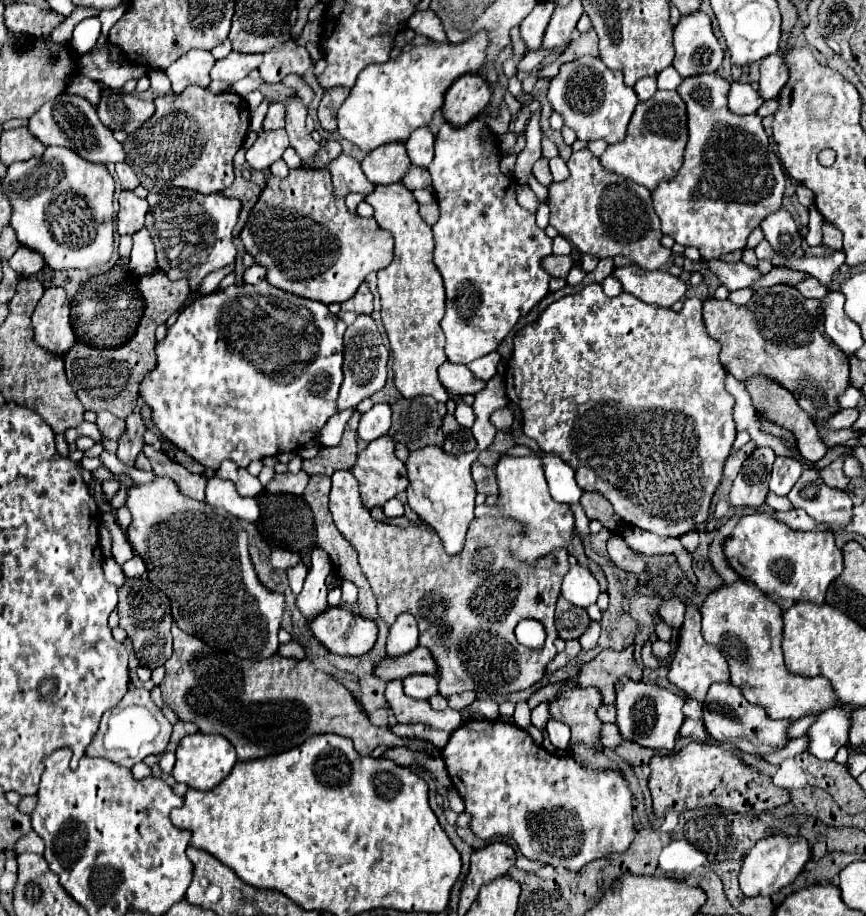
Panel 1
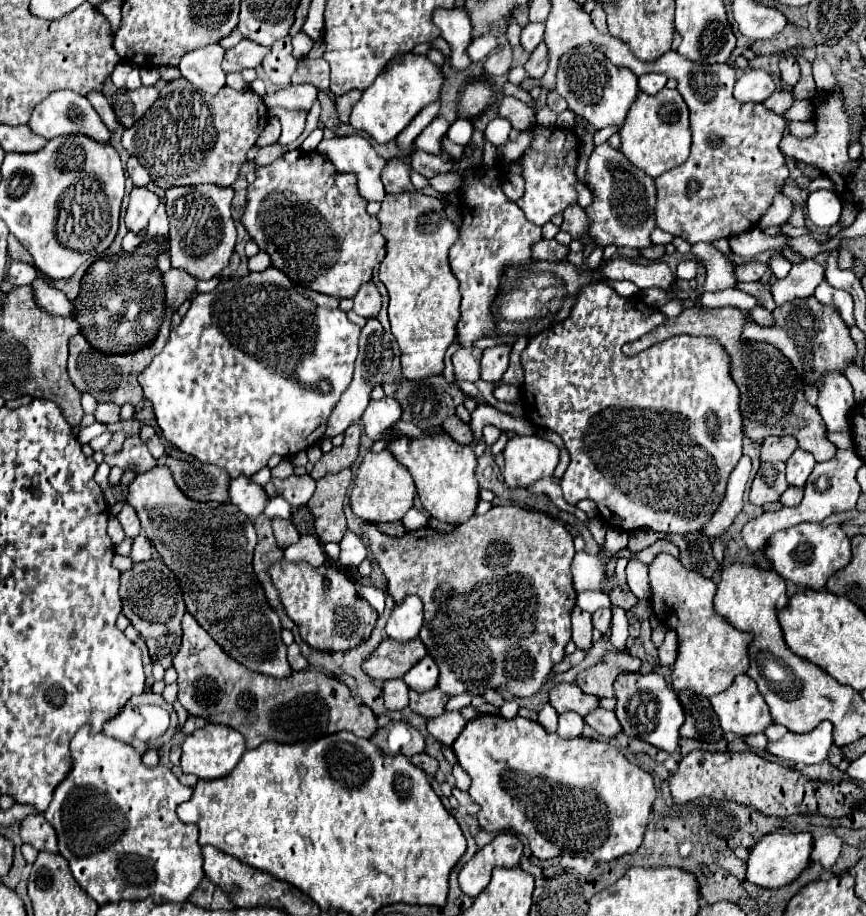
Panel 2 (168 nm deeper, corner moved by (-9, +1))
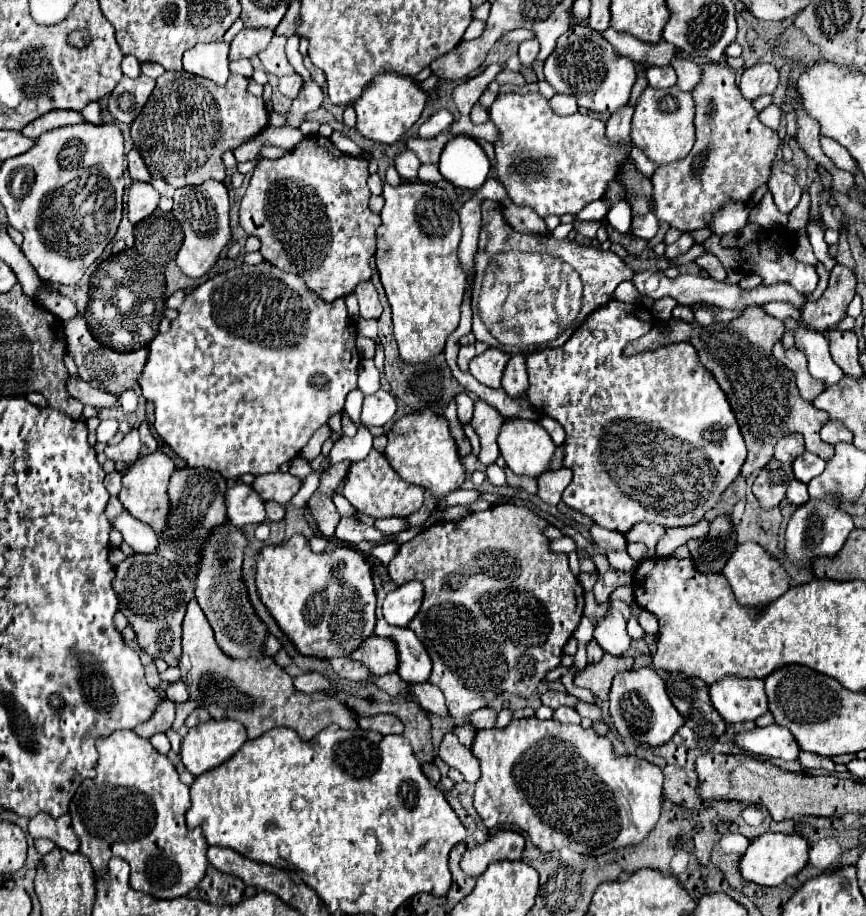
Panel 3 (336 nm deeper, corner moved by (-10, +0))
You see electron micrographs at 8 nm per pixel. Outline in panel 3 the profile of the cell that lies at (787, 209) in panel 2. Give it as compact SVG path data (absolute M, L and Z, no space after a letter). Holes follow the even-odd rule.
M778 168L772 170L772 176L768 180L768 188L770 188L772 196L774 196L776 208L780 212L784 212L784 214L792 212L792 208L798 204L798 200L802 196L802 190L796 184L796 180L790 174L786 174L786 172L778 170Z

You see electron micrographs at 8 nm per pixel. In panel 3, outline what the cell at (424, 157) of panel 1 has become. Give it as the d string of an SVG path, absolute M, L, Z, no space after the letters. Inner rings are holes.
M438 110L438 112L434 112L434 114L420 126L418 136L424 138L424 140L436 138L438 134L446 132L446 130L452 126L452 122L454 122L454 116L452 116L448 110Z

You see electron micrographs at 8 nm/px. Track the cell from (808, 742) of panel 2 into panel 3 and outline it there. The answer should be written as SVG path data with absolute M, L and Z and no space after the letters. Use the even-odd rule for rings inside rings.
M772 724L768 728L754 728L736 738L736 744L756 756L766 758L782 758L782 760L798 760L800 748L788 728Z

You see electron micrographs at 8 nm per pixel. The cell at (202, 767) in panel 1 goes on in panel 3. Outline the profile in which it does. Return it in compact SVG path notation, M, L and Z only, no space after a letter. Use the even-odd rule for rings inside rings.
M208 720L204 724L198 724L196 728L190 728L188 734L182 738L182 762L186 770L192 776L200 776L204 772L210 772L218 766L222 766L226 760L230 760L246 742L246 728L240 722L234 720Z

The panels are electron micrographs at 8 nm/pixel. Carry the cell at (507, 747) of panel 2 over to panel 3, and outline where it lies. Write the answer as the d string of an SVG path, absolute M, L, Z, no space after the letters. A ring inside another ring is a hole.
M520 718L520 720L512 720L508 726L504 728L486 728L486 730L476 730L476 736L470 744L470 752L478 758L480 762L480 780L474 784L474 808L480 814L484 826L488 830L496 828L496 824L504 824L504 826L518 826L520 830L524 830L532 844L536 848L540 848L542 852L554 852L560 850L562 846L570 846L576 848L576 852L582 854L590 854L590 856L600 856L606 854L610 850L616 848L624 848L624 846L636 846L640 844L648 832L654 828L658 816L660 816L660 806L662 806L662 784L664 784L664 774L658 766L640 760L636 756L616 756L612 750L612 744L608 738L600 738L594 734L592 728L582 728L582 726L562 726L556 724L554 720L538 720L538 718Z

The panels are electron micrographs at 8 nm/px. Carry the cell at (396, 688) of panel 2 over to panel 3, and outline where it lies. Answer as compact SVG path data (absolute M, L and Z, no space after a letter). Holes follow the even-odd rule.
M344 656L344 658L332 658L330 660L334 672L340 676L340 678L346 678L346 680L354 680L354 682L370 682L370 672L368 668L364 668L364 664L352 660L350 656Z

